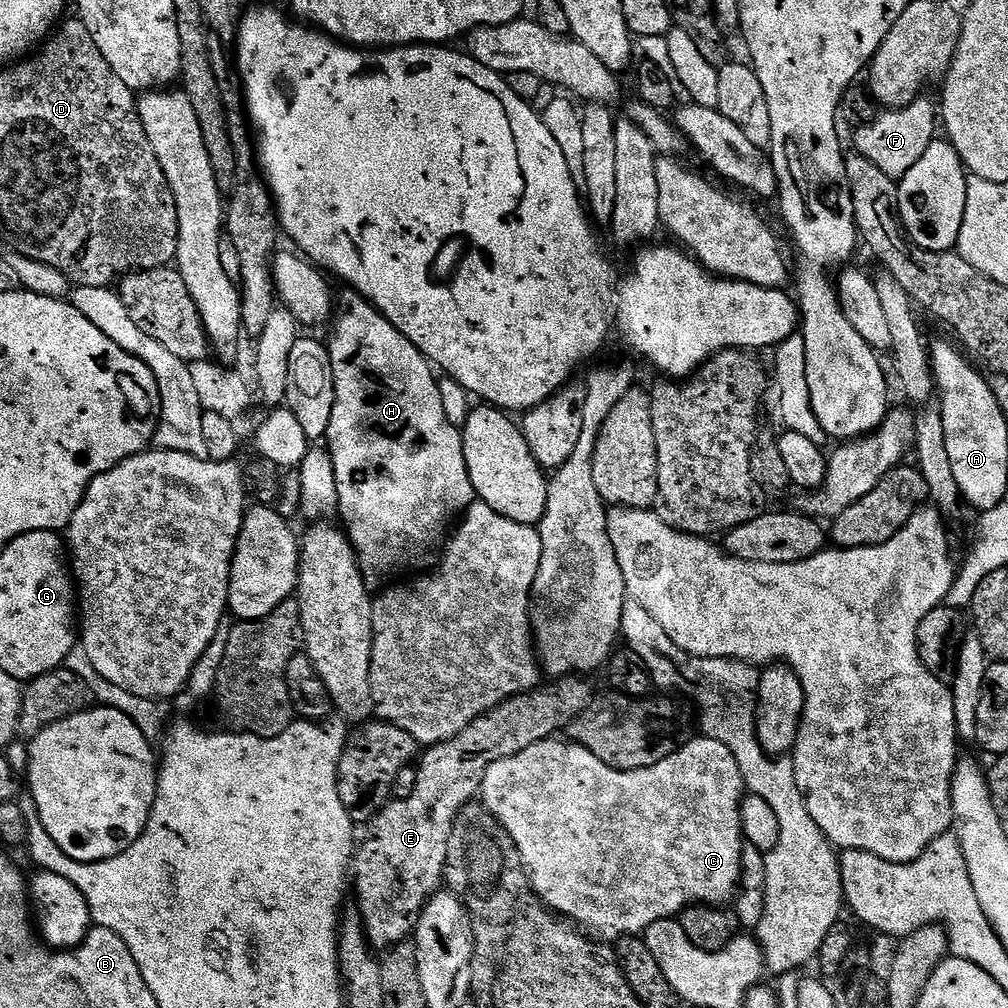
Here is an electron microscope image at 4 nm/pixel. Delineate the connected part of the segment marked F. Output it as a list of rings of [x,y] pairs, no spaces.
[[[921,98],[905,108],[881,111],[870,126],[855,129],[854,136],[855,151],[870,162],[874,162],[874,166],[878,166],[882,174],[898,182],[910,170],[910,166],[914,166],[914,162],[918,162],[922,154],[926,154],[932,141],[937,139],[937,105],[931,104],[927,98]]]

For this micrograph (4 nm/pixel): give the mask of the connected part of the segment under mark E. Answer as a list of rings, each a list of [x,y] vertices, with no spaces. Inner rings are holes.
[[[580,674],[561,676],[548,682],[552,684],[546,682],[528,692],[512,696],[490,709],[485,716],[478,717],[462,734],[423,749],[412,793],[405,800],[393,799],[372,819],[366,828],[368,837],[365,840],[363,837],[354,857],[354,896],[356,892],[356,900],[360,903],[358,916],[373,949],[395,949],[407,941],[404,940],[407,936],[409,939],[415,933],[429,899],[441,891],[448,867],[448,847],[458,814],[477,799],[486,770],[494,762],[526,750],[526,746],[553,739],[575,722],[594,699],[594,691],[584,680],[587,679]]]

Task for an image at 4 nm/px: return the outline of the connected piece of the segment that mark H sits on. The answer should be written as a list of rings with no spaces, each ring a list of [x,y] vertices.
[[[344,290],[341,296],[339,293],[338,311],[331,321],[331,328],[332,337],[326,340],[326,347],[332,363],[334,414],[330,414],[326,447],[333,458],[334,478],[337,479],[338,502],[340,504],[338,516],[339,519],[344,519],[342,528],[347,535],[348,541],[352,543],[353,551],[356,552],[356,562],[360,566],[360,571],[364,573],[364,583],[369,586],[375,586],[375,584],[380,583],[380,585],[383,585],[393,579],[393,577],[391,578],[392,572],[400,572],[403,568],[408,567],[426,567],[424,569],[427,569],[433,563],[432,551],[436,547],[439,549],[445,543],[454,521],[463,517],[468,507],[477,499],[477,494],[470,482],[470,474],[466,470],[464,437],[461,429],[450,426],[450,422],[446,418],[446,410],[442,410],[442,394],[440,393],[437,373],[434,371],[430,361],[416,349],[414,342],[410,342],[410,338],[403,336],[369,300],[351,290]]]

